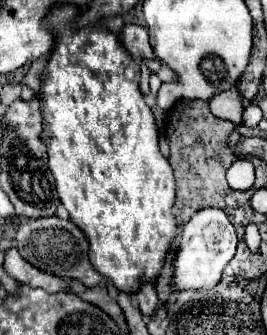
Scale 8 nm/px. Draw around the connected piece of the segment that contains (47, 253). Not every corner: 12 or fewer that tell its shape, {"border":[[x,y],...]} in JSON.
{"border":[[70,220],[18,226],[24,260],[60,278],[98,286],[90,244]]}

